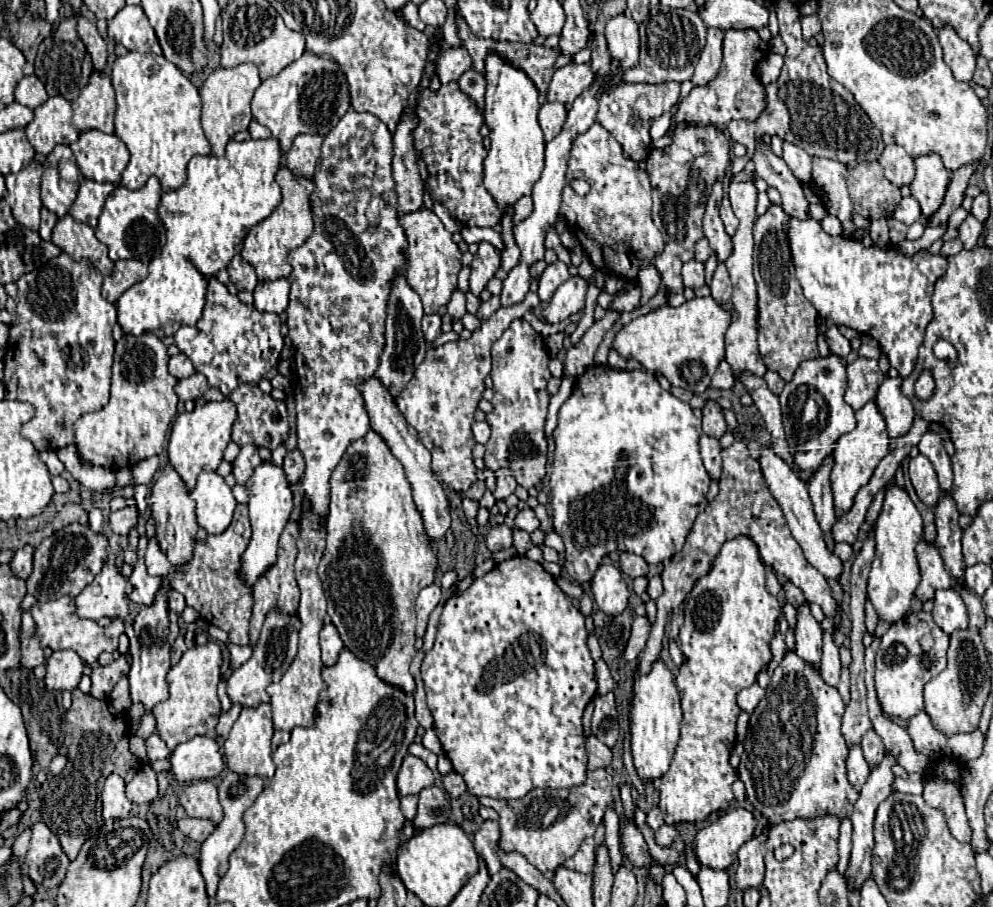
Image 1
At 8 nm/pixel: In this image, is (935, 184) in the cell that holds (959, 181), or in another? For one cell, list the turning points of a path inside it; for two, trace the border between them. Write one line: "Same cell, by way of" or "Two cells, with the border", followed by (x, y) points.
Two cells, with the border (925, 223), (943, 205), (950, 181), (950, 172)

